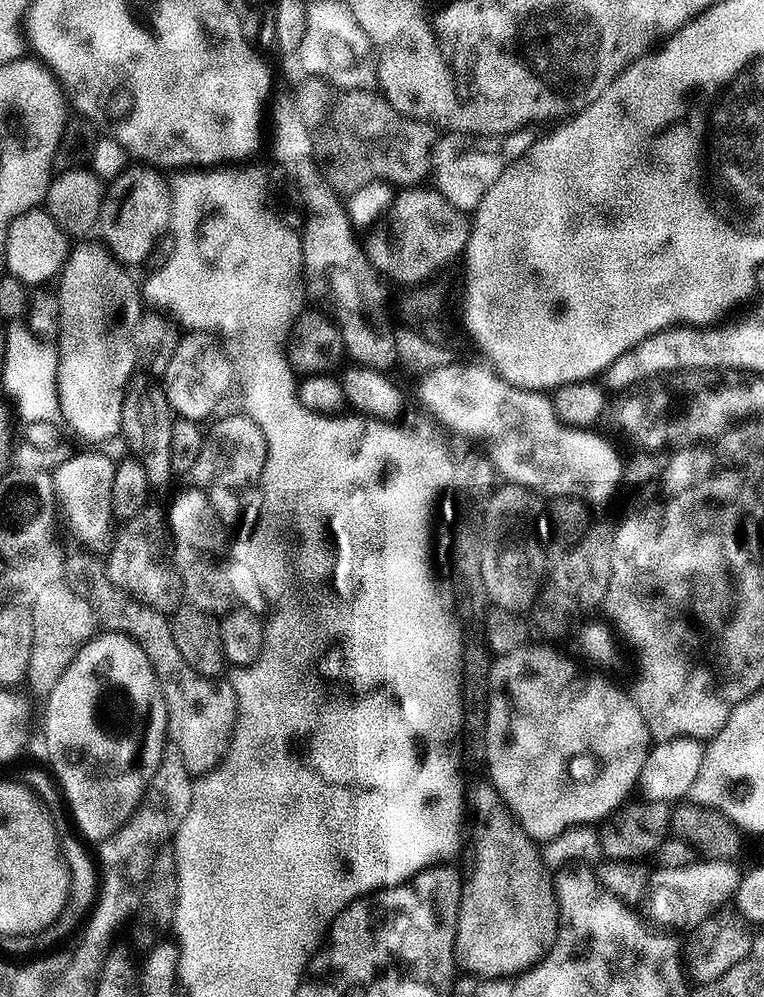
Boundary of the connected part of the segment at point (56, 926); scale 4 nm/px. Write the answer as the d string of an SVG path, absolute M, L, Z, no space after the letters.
M28 768L21 776L18 776L18 780L19 783L26 785L30 791L36 794L36 797L38 797L41 804L48 809L49 813L55 814L55 823L59 825L56 829L56 836L60 839L60 853L64 855L64 865L68 867L68 865L72 864L71 868L76 868L76 892L68 892L68 899L71 900L72 904L65 902L64 908L58 914L56 921L46 925L40 932L28 934L25 940L11 940L9 936L4 936L8 944L12 944L12 952L16 948L29 948L32 954L40 954L45 950L55 949L57 945L59 945L56 944L59 940L66 939L72 931L75 933L77 929L85 923L86 917L91 913L100 891L100 877L98 875L97 861L94 859L93 853L92 856L88 853L89 845L77 835L73 825L69 823L70 816L69 813L65 811L66 805L55 779L53 779L45 769L44 772L40 768Z

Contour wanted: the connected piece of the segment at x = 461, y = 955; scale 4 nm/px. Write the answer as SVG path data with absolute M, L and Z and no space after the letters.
M491 783L471 785L470 791L467 793L466 800L470 805L470 812L476 815L476 825L472 828L472 840L476 843L476 853L472 856L472 869L469 870L468 876L463 877L462 887L460 889L460 905L458 906L458 926L456 927L456 963L467 975L488 980L500 980L503 976L507 978L515 978L521 972L527 972L529 968L535 968L541 960L544 959L544 953L552 947L556 940L556 925L558 917L556 914L556 889L554 887L553 877L550 875L549 869L541 859L541 849L526 835L522 830L522 826L516 820L504 805L503 798L496 793Z

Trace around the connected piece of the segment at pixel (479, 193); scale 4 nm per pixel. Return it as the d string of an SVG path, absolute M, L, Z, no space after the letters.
M444 134L432 145L430 184L459 212L472 214L482 202L486 190L490 190L490 186L494 186L496 179L504 173L506 159L500 152L471 144L466 137L464 134Z

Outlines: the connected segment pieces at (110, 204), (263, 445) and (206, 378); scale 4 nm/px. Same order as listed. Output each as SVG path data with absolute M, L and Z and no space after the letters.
M130 166L107 185L104 204L100 208L100 223L103 243L109 252L125 266L143 265L172 223L172 194L167 179L159 176L152 166Z
M241 414L213 426L212 433L209 431L206 436L204 456L206 463L203 465L202 487L207 492L210 506L221 525L228 526L239 518L240 511L244 508L244 491L247 488L255 489L260 483L260 475L268 457L268 443L252 417Z
M185 331L181 335L177 344L177 349L171 355L170 364L162 375L162 387L168 405L172 408L173 413L182 420L194 420L204 422L204 419L219 406L224 398L224 394L234 386L234 372L232 376L232 364L228 361L226 353L220 349L220 344L216 341L217 337L210 332Z

